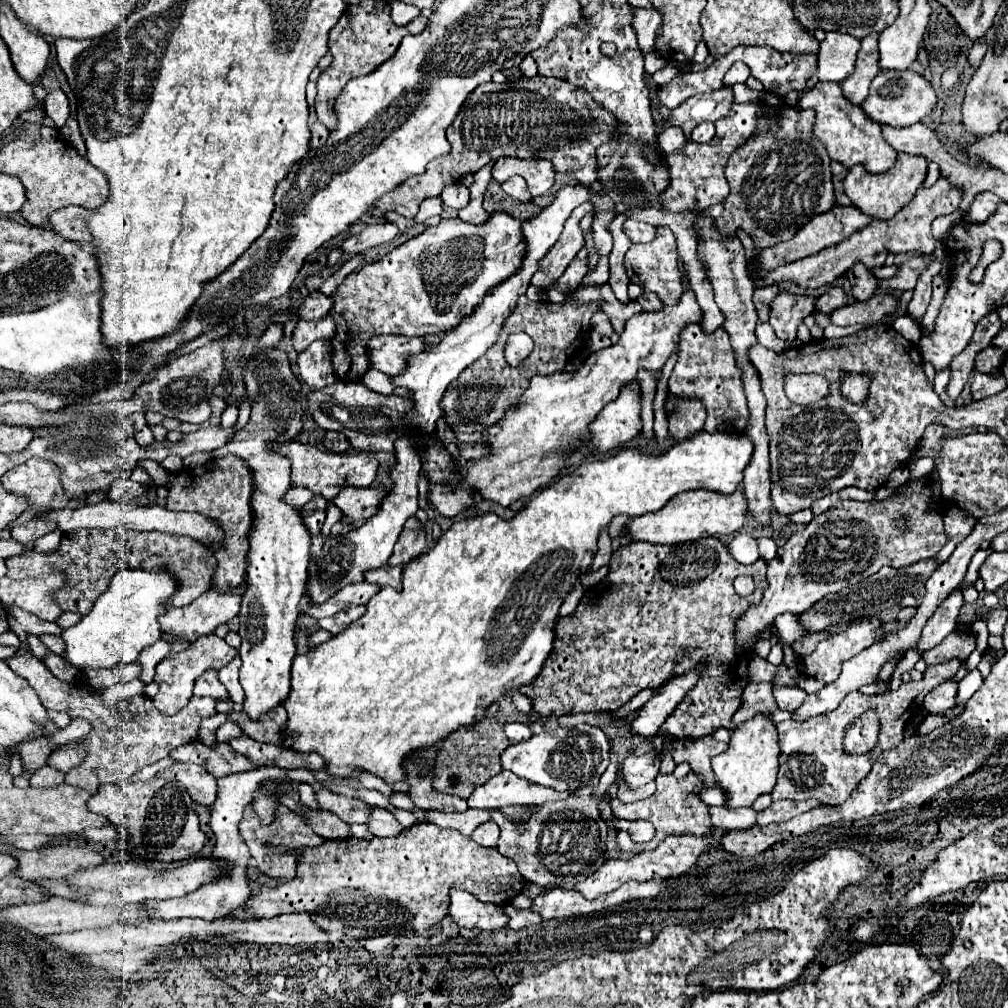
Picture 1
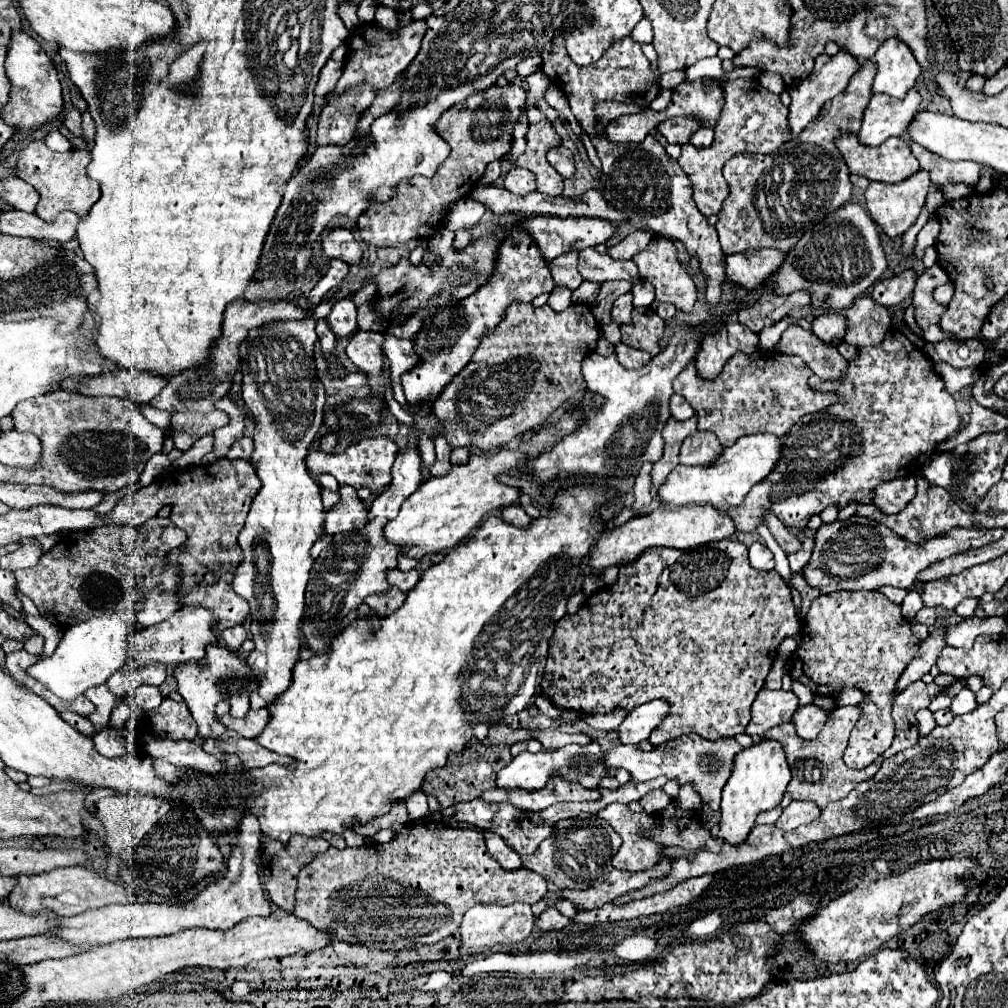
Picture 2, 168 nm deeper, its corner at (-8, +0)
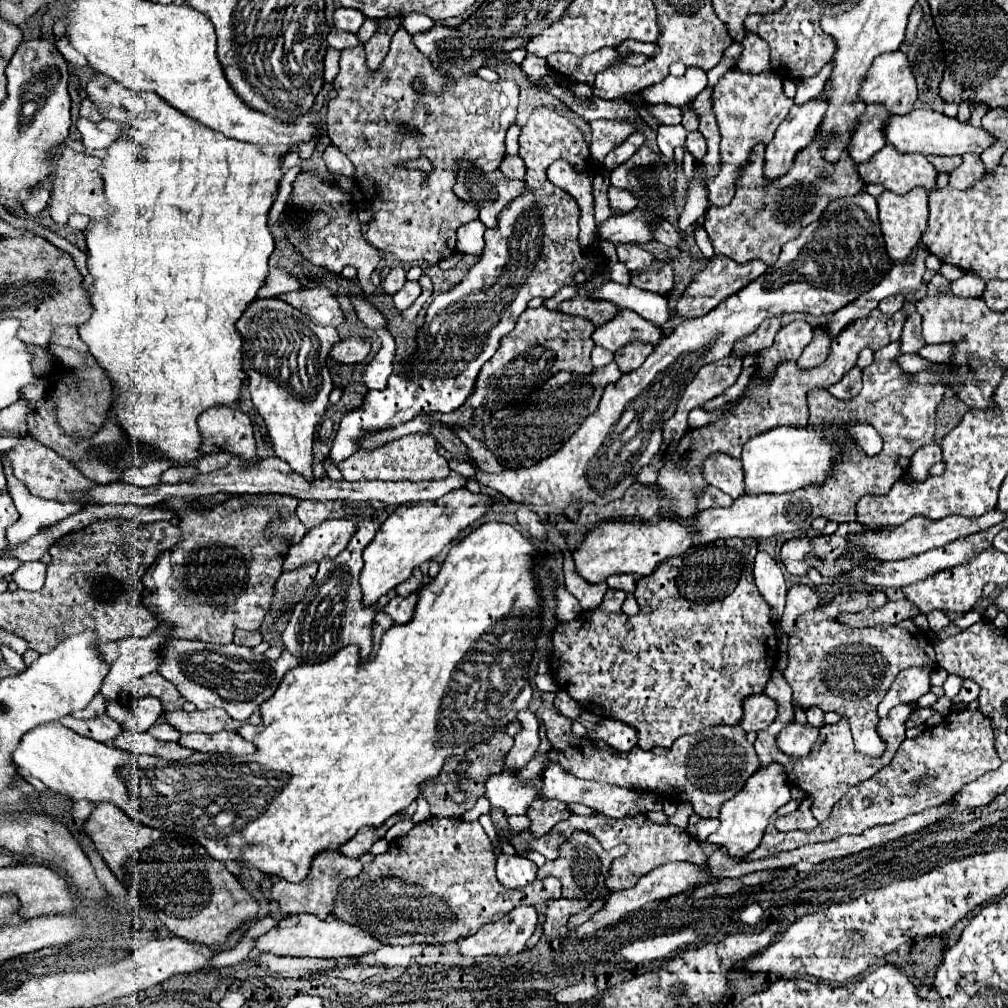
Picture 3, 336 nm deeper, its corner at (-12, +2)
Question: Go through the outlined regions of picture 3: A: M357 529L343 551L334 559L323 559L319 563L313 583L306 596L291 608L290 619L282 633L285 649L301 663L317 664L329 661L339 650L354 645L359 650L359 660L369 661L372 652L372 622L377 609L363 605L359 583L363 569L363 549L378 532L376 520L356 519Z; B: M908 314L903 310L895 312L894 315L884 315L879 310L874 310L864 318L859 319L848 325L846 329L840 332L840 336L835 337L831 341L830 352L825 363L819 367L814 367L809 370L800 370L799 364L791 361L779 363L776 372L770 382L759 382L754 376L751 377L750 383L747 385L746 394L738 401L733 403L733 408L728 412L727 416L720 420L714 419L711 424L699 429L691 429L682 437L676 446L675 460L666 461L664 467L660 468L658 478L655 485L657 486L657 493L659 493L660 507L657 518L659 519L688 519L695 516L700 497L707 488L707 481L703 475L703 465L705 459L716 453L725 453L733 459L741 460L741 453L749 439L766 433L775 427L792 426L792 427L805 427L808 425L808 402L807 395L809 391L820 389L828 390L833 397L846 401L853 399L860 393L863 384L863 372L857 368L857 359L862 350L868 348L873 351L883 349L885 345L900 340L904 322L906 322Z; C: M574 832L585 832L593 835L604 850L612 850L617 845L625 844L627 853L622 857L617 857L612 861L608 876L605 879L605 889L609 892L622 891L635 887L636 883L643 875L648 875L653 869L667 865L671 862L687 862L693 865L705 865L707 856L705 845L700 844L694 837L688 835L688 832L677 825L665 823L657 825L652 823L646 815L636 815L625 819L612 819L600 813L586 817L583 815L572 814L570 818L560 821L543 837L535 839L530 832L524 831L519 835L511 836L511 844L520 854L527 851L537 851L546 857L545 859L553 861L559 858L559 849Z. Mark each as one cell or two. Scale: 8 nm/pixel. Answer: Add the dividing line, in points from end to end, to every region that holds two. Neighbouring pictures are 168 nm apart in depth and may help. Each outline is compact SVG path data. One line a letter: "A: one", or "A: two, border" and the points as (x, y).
A: one
B: two, border (856, 368), (852, 367), (836, 383), (826, 389)
C: one

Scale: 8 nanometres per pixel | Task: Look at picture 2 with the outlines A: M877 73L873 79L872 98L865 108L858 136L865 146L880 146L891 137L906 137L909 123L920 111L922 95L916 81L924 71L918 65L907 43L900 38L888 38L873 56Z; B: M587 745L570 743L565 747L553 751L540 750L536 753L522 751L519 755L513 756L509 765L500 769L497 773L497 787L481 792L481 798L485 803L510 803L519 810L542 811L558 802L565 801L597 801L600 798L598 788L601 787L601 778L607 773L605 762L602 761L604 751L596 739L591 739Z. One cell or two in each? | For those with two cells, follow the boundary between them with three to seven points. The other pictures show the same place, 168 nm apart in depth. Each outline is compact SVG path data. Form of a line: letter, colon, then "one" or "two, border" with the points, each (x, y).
A: two, border (917, 85), (915, 84), (901, 98), (895, 98), (884, 93), (873, 93)
B: two, border (497, 786), (509, 789), (538, 789), (557, 774), (579, 782), (584, 787), (597, 790)

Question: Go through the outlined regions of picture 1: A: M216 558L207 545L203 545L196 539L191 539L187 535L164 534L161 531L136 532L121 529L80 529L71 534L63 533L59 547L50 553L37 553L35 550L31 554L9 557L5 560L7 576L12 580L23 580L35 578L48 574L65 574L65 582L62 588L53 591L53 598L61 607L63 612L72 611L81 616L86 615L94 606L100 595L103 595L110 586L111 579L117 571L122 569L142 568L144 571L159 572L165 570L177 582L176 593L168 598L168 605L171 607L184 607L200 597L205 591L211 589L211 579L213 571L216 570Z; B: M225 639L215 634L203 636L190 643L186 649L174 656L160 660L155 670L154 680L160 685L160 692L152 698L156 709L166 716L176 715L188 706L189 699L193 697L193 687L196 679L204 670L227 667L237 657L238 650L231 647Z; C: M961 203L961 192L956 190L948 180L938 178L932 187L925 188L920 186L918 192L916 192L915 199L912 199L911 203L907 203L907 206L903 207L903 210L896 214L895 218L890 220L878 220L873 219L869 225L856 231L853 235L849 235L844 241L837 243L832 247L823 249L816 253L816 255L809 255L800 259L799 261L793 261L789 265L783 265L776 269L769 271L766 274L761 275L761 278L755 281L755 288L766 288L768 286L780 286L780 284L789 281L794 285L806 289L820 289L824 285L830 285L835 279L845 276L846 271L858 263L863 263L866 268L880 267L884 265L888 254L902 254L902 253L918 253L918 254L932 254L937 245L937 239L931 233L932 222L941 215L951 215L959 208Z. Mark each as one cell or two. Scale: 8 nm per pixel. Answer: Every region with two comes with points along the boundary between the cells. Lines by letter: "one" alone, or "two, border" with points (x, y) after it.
A: one
B: one
C: one

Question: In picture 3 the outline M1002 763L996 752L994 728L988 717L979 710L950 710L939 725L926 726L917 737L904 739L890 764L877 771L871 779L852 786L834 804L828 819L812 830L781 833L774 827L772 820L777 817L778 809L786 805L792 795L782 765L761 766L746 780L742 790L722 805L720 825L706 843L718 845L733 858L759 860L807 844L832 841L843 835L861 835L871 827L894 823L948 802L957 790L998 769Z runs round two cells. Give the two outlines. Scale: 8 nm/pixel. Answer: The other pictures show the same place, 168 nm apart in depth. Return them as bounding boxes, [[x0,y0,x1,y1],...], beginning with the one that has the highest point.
[[745,710,1002,859],[706,763,791,858]]

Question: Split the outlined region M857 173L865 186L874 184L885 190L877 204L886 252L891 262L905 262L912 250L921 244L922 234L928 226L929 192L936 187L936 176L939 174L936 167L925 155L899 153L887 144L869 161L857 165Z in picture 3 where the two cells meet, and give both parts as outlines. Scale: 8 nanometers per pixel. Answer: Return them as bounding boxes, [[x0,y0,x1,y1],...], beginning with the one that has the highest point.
[[857,144,939,195],[877,187,929,262]]

